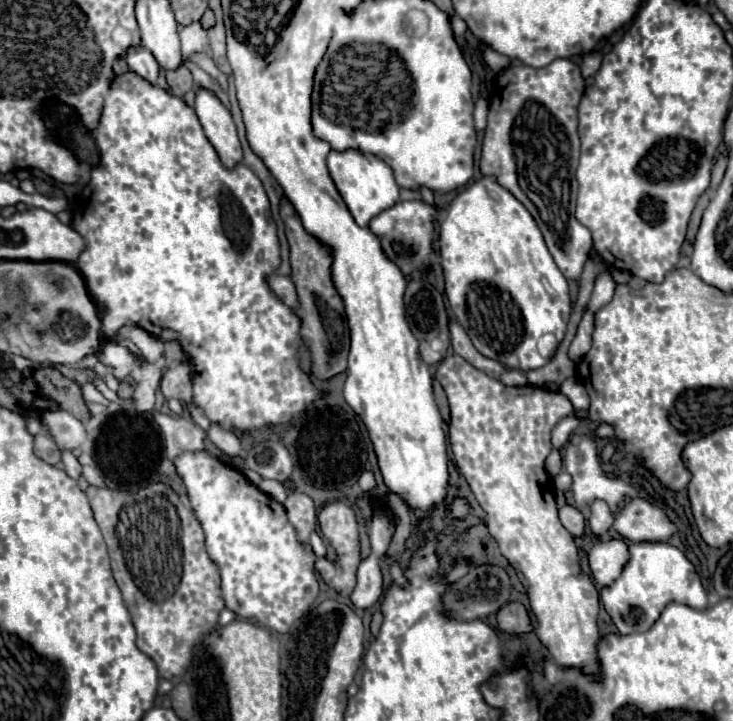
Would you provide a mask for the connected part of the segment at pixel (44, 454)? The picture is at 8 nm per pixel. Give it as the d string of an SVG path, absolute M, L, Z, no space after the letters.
M45 433L35 435L35 455L49 465L57 465L61 461L61 451L59 451L57 443L51 437L47 437Z

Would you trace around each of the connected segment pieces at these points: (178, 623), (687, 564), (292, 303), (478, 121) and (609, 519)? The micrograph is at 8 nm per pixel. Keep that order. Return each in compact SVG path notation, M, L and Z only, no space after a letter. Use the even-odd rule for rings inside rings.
M163 483L147 485L137 493L99 487L89 487L85 493L107 543L115 581L131 613L137 631L137 647L157 663L159 675L163 679L171 681L183 677L187 667L191 665L193 647L201 641L205 633L209 633L217 625L219 611L225 607L221 597L219 569L205 551L205 539L199 521L195 519L191 509L187 509L179 501L175 491L171 491L171 487Z
M631 543L629 551L631 559L621 577L613 585L601 589L601 603L621 635L651 629L665 605L671 601L689 605L693 609L707 609L707 593L693 563L683 551L669 543Z
M271 275L269 277L269 287L275 291L277 297L281 297L283 303L287 303L291 309L297 309L299 307L299 297L297 297L297 291L295 291L295 285L289 277L283 277L283 275Z
M480 98L474 104L474 119L477 130L484 130L487 124L489 103L486 99Z
M595 499L591 503L591 517L589 517L589 525L591 525L593 533L595 535L607 533L609 527L611 527L611 523L613 523L613 513L609 511L607 503L601 501L601 499Z

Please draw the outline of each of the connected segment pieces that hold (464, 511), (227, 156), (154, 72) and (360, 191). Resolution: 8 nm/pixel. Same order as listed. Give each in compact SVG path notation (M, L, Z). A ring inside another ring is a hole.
M455 499L453 505L449 507L449 517L453 519L465 519L469 515L469 503L465 499Z
M199 87L195 91L195 113L205 129L207 139L219 153L223 165L237 165L243 157L243 151L237 139L237 129L231 111L221 103L221 99L213 91Z
M143 47L141 49L129 49L125 59L127 59L127 65L133 73L137 73L141 79L145 79L151 85L157 85L159 65L155 65L155 59L151 57L151 53L147 53Z
M357 149L331 151L327 157L327 167L339 195L349 207L355 223L361 227L367 227L375 215L379 215L381 211L389 209L399 201L399 185L395 183L391 167L371 153L363 153Z

